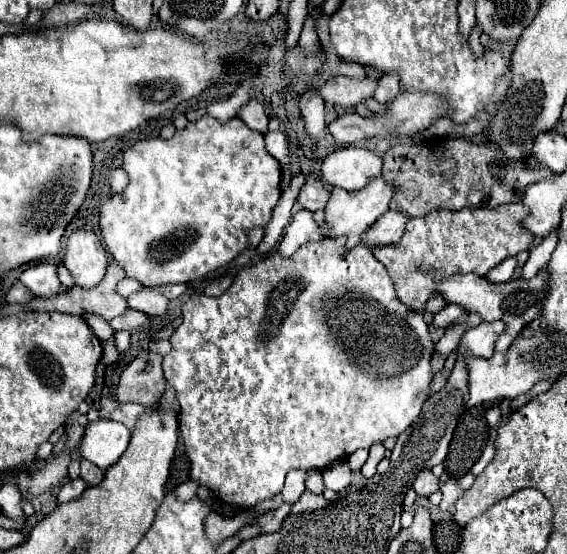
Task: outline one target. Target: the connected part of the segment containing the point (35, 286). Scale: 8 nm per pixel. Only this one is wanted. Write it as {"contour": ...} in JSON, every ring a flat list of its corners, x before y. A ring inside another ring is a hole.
{"contour":[[38,263,28,267,22,275,20,281,36,295,36,297,54,297,60,293,60,279,56,273,56,265,52,263]]}

